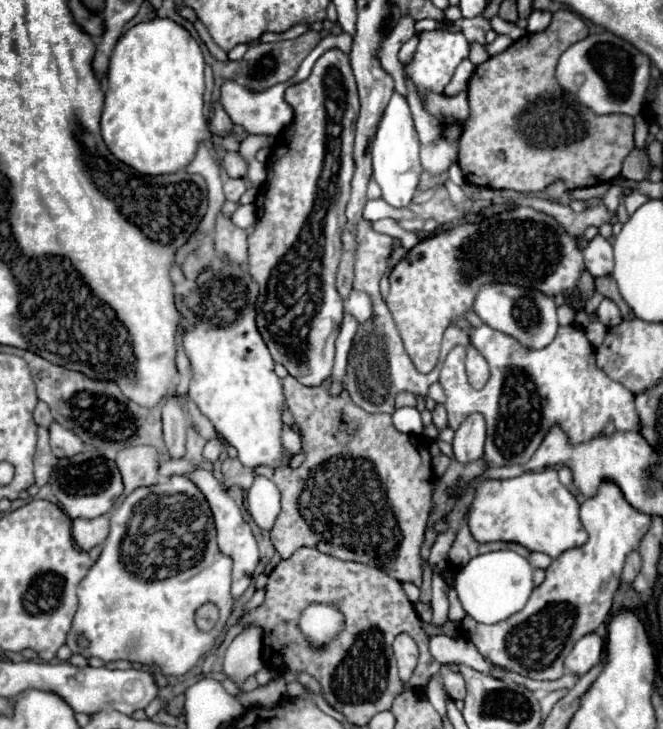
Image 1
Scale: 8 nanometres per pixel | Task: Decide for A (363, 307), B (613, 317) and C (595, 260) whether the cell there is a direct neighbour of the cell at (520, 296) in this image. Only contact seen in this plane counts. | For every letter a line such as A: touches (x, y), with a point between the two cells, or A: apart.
A: apart
B: apart
C: apart

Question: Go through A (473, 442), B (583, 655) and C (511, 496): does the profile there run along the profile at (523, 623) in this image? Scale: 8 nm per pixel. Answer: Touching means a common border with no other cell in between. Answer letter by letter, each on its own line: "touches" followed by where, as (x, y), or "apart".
A: apart
B: touches (574, 646)
C: touches (584, 529)

